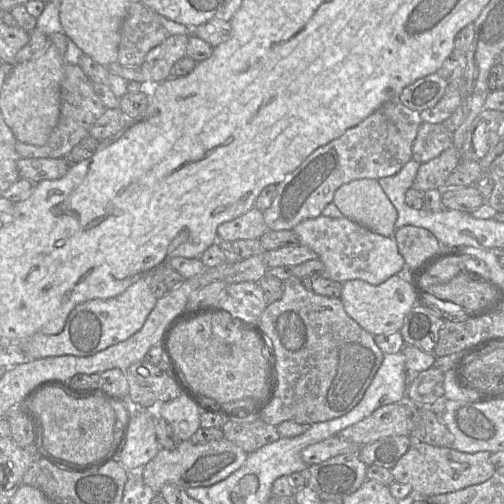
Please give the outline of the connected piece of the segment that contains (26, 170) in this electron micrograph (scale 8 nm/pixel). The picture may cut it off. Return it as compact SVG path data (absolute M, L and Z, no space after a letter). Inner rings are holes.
M20 158L17 169L20 178L36 184L62 178L70 165L66 158Z

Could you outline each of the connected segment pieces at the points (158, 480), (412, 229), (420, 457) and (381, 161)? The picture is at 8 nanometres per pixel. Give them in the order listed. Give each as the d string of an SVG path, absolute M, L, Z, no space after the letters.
M189 440L181 441L173 449L160 449L157 455L142 469L143 480L156 493L166 484L174 484L182 488L207 487L214 485L238 470L248 458L248 453L227 440L210 441L204 444L193 444Z
M411 225L397 229L393 238L405 262L405 276L424 259L444 248L431 232Z
M413 441L408 451L391 469L391 473L396 482L410 484L412 493L419 497L455 492L483 483L494 474L496 467L489 460L490 454L491 452L488 451L466 453L452 447L440 447Z
M393 100L382 105L357 125L348 128L338 138L317 148L277 185L270 207L263 211L264 221L269 230L293 230L302 221L322 215L323 209L333 201L335 191L344 184L358 179L379 180L399 172L412 159L412 145L421 124L420 112Z

